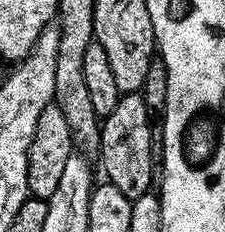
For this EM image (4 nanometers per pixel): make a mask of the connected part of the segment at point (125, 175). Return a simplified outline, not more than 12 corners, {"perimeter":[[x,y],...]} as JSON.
{"perimeter":[[141,94],[100,123],[105,182],[151,194],[152,134]]}

